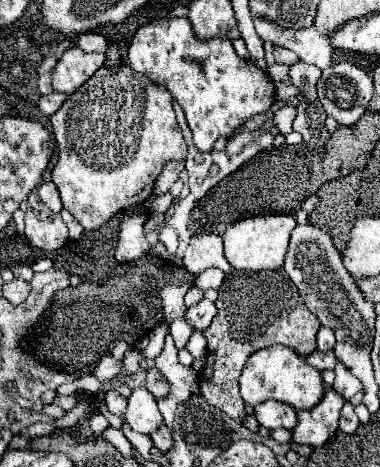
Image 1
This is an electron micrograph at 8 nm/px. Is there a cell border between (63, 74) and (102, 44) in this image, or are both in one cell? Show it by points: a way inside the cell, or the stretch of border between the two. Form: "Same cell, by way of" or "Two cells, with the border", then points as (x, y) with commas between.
Two cells, with the border (75, 45), (87, 52), (105, 53)

